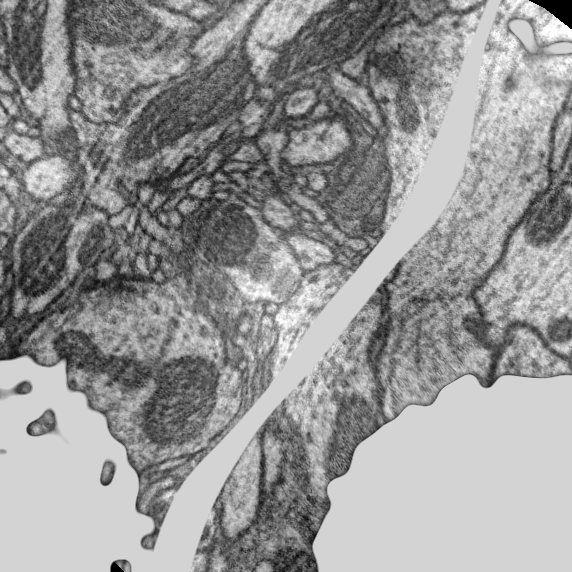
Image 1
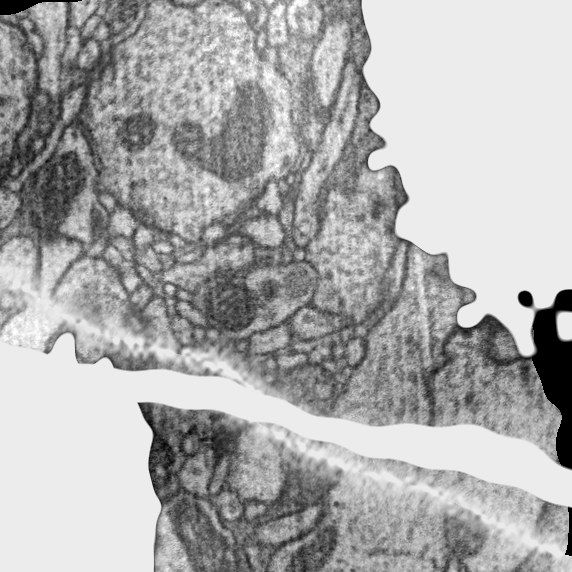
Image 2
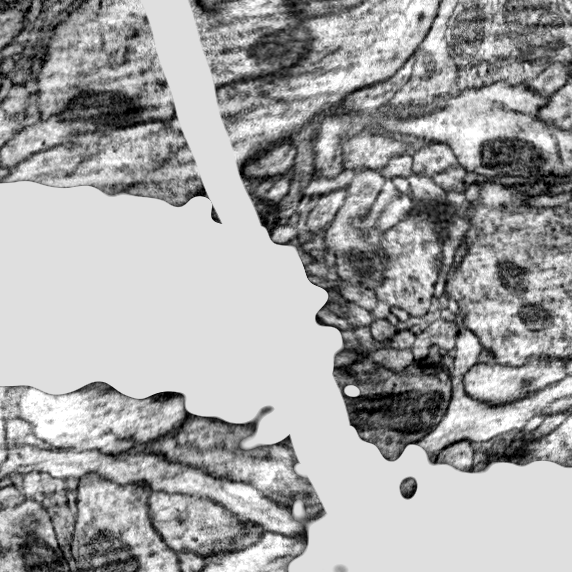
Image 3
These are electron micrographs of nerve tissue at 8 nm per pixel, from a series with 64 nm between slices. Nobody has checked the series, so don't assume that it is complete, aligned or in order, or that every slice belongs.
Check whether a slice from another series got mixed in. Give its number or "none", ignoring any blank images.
none

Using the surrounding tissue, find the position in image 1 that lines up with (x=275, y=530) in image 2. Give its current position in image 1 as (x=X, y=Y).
(x=359, y=95)

